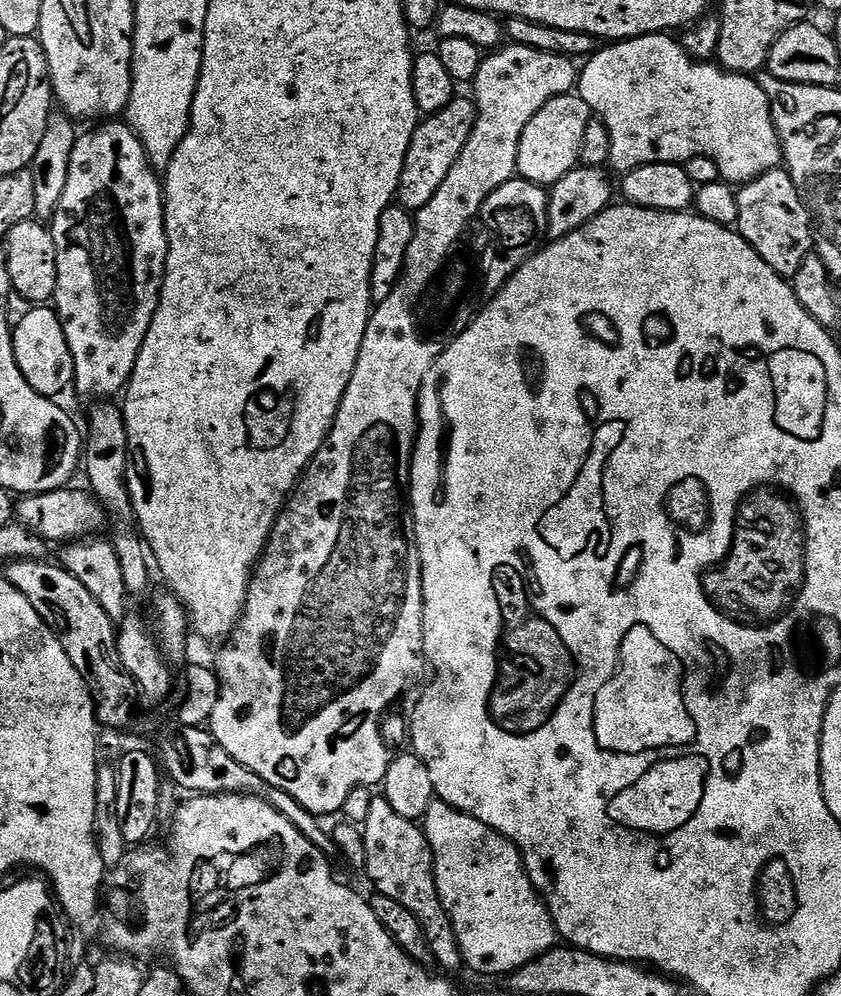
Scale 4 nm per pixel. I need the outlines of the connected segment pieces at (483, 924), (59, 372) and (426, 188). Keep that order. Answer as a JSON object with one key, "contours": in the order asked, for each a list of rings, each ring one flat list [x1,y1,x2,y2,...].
{"contours":[[[433,798,430,802,422,818,422,827,432,851,436,889,458,938,464,963,469,969,472,967,484,976,504,978,557,947,556,923,548,913,548,907,544,905,540,893,530,882,524,858,511,840,486,826,486,822,465,812,459,812,457,808,439,798]],[[32,306,27,310,28,316,22,317,20,325,17,323,12,330,12,345,18,370,22,370,26,382,30,382,38,394,49,398,59,397,59,392,64,392,67,388,69,391,73,387,76,374,60,317,48,306]],[[457,98,442,110,425,115,414,130,414,138,410,142,410,150,406,150,406,162,402,166,398,204,415,214,419,208,426,206,434,194,438,194,438,186,446,182,446,174,458,162,458,154,466,147,466,142,474,130,476,121,476,105,471,99]]]}

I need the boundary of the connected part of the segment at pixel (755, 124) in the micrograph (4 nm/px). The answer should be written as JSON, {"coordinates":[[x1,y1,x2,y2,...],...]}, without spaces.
{"coordinates":[[653,34,650,36,635,36,632,40,621,40,607,45,608,48,597,50,587,57,588,64,578,76,578,94,590,106,590,110,599,119,604,121,604,125,610,130,610,158,608,164,613,173,627,174,633,172,635,168,641,168,647,164,678,164,683,165,684,161,695,156,705,156,710,158,718,166,720,178,723,183,733,186,743,186,749,184,751,180,756,180,762,174,770,170,781,167,782,149,780,146,780,135,776,132,776,127,772,121,772,107,766,98,766,94,760,88,759,83,751,75,739,72,727,72,725,68,717,66,712,62,696,60,684,49,683,43,679,39,671,40,673,37,668,34]]}

